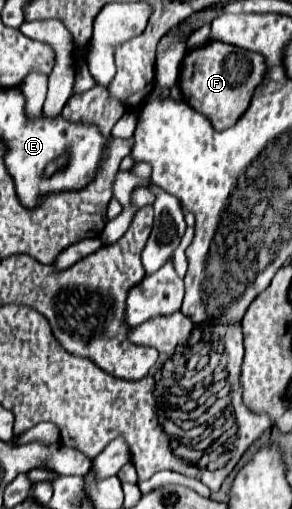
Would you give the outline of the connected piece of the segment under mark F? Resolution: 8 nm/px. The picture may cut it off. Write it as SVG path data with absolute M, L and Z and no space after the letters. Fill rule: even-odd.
M212 40L186 52L178 74L178 86L184 102L206 116L216 130L226 130L234 126L236 120L246 112L254 88L262 82L264 72L264 58L260 54L236 48L220 40Z

